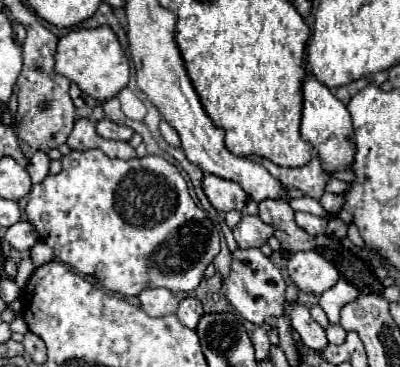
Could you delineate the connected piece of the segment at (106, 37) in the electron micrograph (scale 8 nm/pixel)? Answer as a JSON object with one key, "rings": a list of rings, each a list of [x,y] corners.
{"rings":[[[100,26],[94,30],[72,30],[58,42],[56,52],[56,72],[70,78],[70,82],[78,84],[82,94],[106,102],[112,100],[122,88],[128,86],[130,78],[130,62],[110,26]]]}

